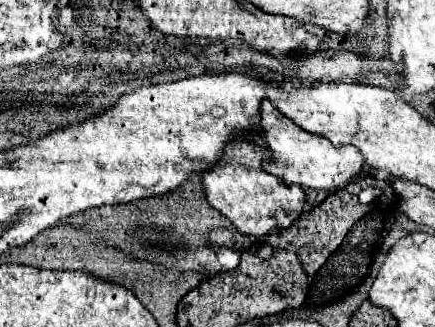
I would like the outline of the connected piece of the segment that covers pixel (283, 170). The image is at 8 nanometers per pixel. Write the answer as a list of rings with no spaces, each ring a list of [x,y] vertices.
[[[267,98],[261,102],[259,112],[261,112],[261,136],[271,150],[271,156],[263,158],[263,170],[267,170],[269,174],[285,180],[287,184],[299,184],[321,190],[337,190],[359,174],[363,166],[363,156],[359,154],[359,150],[355,150],[355,146],[335,148],[323,136],[311,134],[299,128],[293,120],[285,118]]]

